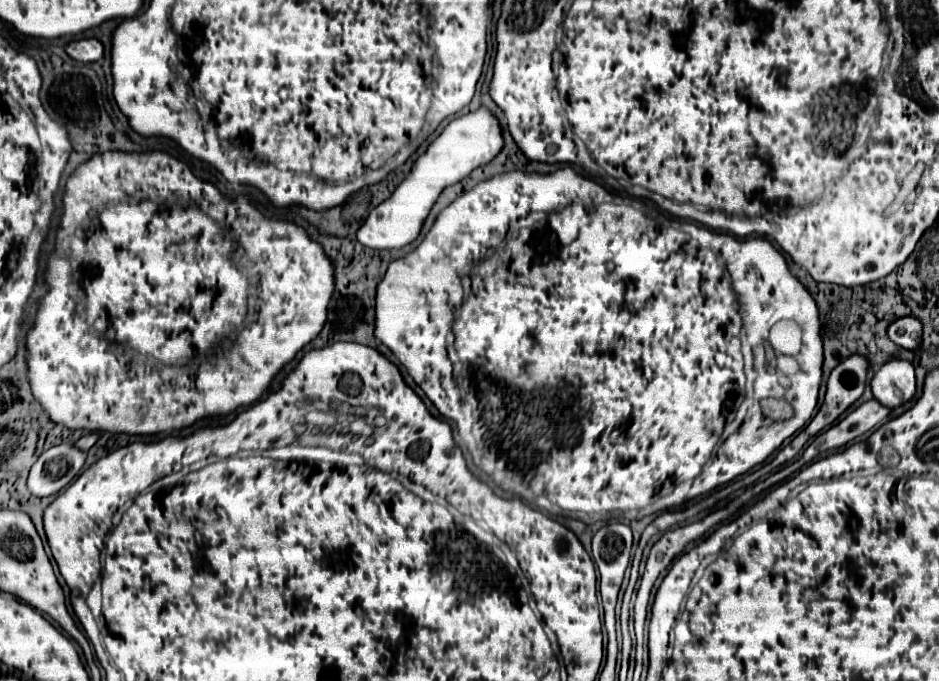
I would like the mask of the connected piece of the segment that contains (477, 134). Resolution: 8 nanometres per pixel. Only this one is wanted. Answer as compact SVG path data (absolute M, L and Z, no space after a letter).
M486 106L454 118L444 128L444 132L428 146L428 150L416 160L412 172L394 190L394 194L370 212L370 216L358 230L358 242L372 250L400 250L412 244L418 238L422 224L430 214L430 208L438 200L440 192L446 186L466 178L474 168L488 164L502 148L504 136L500 122Z

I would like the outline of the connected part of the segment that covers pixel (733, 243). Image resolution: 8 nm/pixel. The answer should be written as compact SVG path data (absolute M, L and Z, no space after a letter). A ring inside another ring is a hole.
M568 166L568 168L560 168L560 170L556 170L556 172L550 172L550 174L538 174L538 172L520 172L520 170L514 170L514 172L504 172L504 174L498 174L498 176L494 176L494 178L490 178L490 180L484 180L484 182L478 182L478 184L476 184L476 186L474 186L474 188L472 188L472 190L468 190L468 192L464 192L464 194L462 194L462 196L460 196L460 198L456 198L456 202L452 202L452 206L446 206L446 208L444 208L444 210L442 210L442 212L440 212L440 214L438 214L438 218L436 218L436 222L434 222L434 226L432 226L432 228L430 228L430 232L428 232L428 234L426 234L426 238L424 238L424 242L422 242L422 244L420 244L420 246L418 246L418 248L416 248L416 250L412 250L412 252L410 252L410 254L406 254L406 256L404 256L404 258L398 258L398 260L394 260L394 262L390 262L390 266L388 266L388 270L386 270L386 274L384 274L384 276L382 276L382 280L380 280L380 282L378 282L378 286L376 286L376 322L374 322L374 324L376 324L376 328L374 328L374 336L376 336L376 338L378 338L378 340L380 340L380 342L382 342L382 344L384 344L384 346L386 346L386 348L388 348L388 350L390 350L390 352L392 352L392 354L394 354L394 356L396 356L396 358L398 358L398 360L400 360L400 364L402 364L402 366L404 366L404 368L406 368L406 370L408 370L408 374L410 374L410 376L412 376L412 380L414 380L414 382L416 382L416 384L418 384L418 386L420 386L420 388L422 388L422 392L424 392L424 394L426 394L426 396L428 396L428 398L430 398L430 400L432 400L432 404L434 404L434 406L436 406L436 408L438 408L438 412L440 412L440 414L442 414L442 416L444 416L444 418L448 418L448 420L454 420L454 422L456 422L456 424L458 424L458 434L460 434L460 440L462 440L462 442L464 442L464 444L466 444L466 448L468 448L468 452L470 452L470 454L472 454L472 462L474 462L474 464L476 464L476 468L480 468L480 470L482 470L482 472L486 472L486 474L488 474L488 476L490 476L490 478L492 478L492 480L494 480L494 484L498 484L498 486L500 486L500 488L502 488L502 490L506 490L506 492L510 492L510 494L512 494L512 496L518 496L518 498L522 498L522 500L528 500L528 502L530 502L530 500L532 500L532 498L534 498L534 500L533 500L533 501L532 501L532 504L531 504L531 505L533 505L533 507L535 507L535 508L537 508L537 509L539 509L539 510L542 510L542 511L545 511L545 510L547 510L547 511L548 511L548 512L549 512L549 513L550 513L550 514L551 514L551 515L554 515L554 516L560 516L560 515L555 515L555 514L554 514L554 513L555 513L555 511L554 511L554 510L553 510L553 509L552 509L552 504L554 504L554 506L558 506L558 508L560 508L560 510L562 510L562 511L564 511L564 512L565 512L565 514L563 514L563 515L561 515L561 516L564 516L564 517L569 517L569 518L572 518L572 519L575 519L575 520L579 520L579 521L582 521L582 522L584 522L584 523L585 523L585 524L586 524L586 525L589 525L589 524L594 524L594 523L595 523L595 522L597 522L597 521L604 521L604 522L609 522L609 521L611 521L611 519L613 519L613 516L614 516L614 518L626 518L626 520L640 520L640 518L644 518L644 516L650 516L650 514L652 514L652 498L654 498L654 496L656 496L656 494L658 494L658 492L660 492L660 490L662 490L662 488L664 488L664 482L670 482L670 484L674 484L674 486L672 486L672 490L676 490L676 486L684 486L684 488L680 488L680 490L684 490L684 494L688 494L688 500L692 500L692 499L694 499L694 498L696 498L696 497L698 497L698 496L701 496L701 495L703 495L703 494L706 494L706 493L709 493L709 492L711 492L711 491L713 491L713 490L714 490L714 489L716 489L716 488L718 488L718 487L719 487L719 486L722 486L722 485L724 485L724 484L726 484L726 483L728 483L728 482L731 482L731 481L733 481L733 480L735 480L735 479L736 479L736 478L737 478L737 477L738 477L738 476L742 476L742 474L746 474L746 472L750 472L750 470L752 470L752 468L754 468L754 466L758 466L758 464L762 464L762 462L764 462L764 460L766 460L766 458L768 458L768 454L772 454L772 453L773 453L773 452L774 452L774 451L775 451L775 450L778 450L778 448L780 448L780 446L781 446L781 445L782 445L782 443L783 443L783 442L784 442L784 440L786 440L786 439L787 439L787 438L790 438L790 437L791 437L791 436L792 436L792 434L794 434L794 433L796 433L796 432L798 432L798 430L800 430L800 428L803 428L803 427L804 427L804 426L805 426L805 425L806 425L806 423L807 423L807 422L808 422L808 421L809 421L809 420L811 420L811 418L812 418L812 417L813 417L813 415L814 415L814 412L815 412L815 410L816 410L816 404L818 404L818 390L820 390L820 384L822 384L822 362L824 362L824 356L822 356L822 338L820 338L820 312L818 312L818 306L816 306L816 302L814 302L814 298L812 298L812 294L810 294L810 292L808 292L808 290L806 290L806 288L804 288L804 284L802 284L802 282L800 282L800 280L798 280L798 278L796 278L796 276L794 276L794 274L792 274L792 272L790 272L790 268L788 268L788 264L786 264L786 260L784 260L784 256L782 256L782 254L780 254L780 252L778 252L778 250L776 250L776 248L774 248L774 246L772 246L772 244L770 244L770 242L768 242L768 240L766 240L766 238L760 238L760 236L754 236L754 238L734 238L734 236L730 236L730 234L718 234L718 232L712 232L712 230L708 230L708 228L698 228L698 226L696 226L696 224L688 224L688 222L682 222L682 220L678 220L678 218L672 218L672 216L668 216L668 218L652 218L652 216L650 216L650 214L648 214L648 212L644 212L644 210L640 210L640 208L634 208L634 206L632 206L632 204L626 204L626 202L620 202L620 200L616 200L616 198L612 198L612 194L603 194L603 193L606 193L606 192L610 192L610 191L608 191L608 190L606 190L606 188L604 188L604 186L600 186L600 184L596 184L596 182L594 182L594 180L590 180L590 178L584 178L584 176L580 176L580 174L578 174L578 172L576 172L576 170L574 170L574 168L570 168L570 166ZM532 210L540 210L540 212L546 212L546 214L548 214L548 212L552 212L552 210L556 210L556 212L552 212L552 214L548 214L548 218L546 218L546 222L544 222L544 226L536 226L536 228L534 228L534 226L532 226L532 228L520 228L520 230L512 230L512 232L510 232L510 234L508 234L508 224L510 224L510 220L516 220L516 218L522 218L522 216L526 216L526 214L528 214L528 212L532 212ZM486 252L488 252L488 254L490 254L490 256L488 256L488 258L484 258L484 262L476 262L476 266L474 266L474 260L482 260L482 256L484 256L484 254L486 254ZM456 306L460 306L460 314L458 314L458 318L456 318L456 320L454 320L454 322L452 322L452 312L454 312L454 308L456 308ZM782 318L794 318L794 320L796 320L796 322L798 322L798 324L800 324L800 326L802 326L802 330L804 330L804 338L802 338L802 350L800 350L800 354L798 354L798 356L796 356L796 360L798 360L798 362L800 362L800 366L802 366L802 372L800 372L800 374L784 374L784 372L782 372L782 370L780 370L780 368L778 368L778 366L777 366L777 370L775 370L775 369L773 369L773 371L768 371L768 369L769 369L769 368L770 368L770 365L771 365L771 363L770 363L770 361L767 361L767 358L766 358L766 340L768 340L768 337L769 337L769 332L770 332L770 328L772 328L772 326L774 326L774 324L776 324L776 322L778 322L778 320L782 320ZM450 326L452 326L452 334L454 334L454 350L456 350L456 354L458 354L458 358L460 358L460 360L464 360L464 362L470 362L470 364L472 364L472 368L470 368L470 370L472 370L472 372L470 372L470 378L472 378L472 386L474 386L474 398L476 398L476 410L472 410L472 408L468 408L468 410L464 410L464 412L462 412L462 396L460 396L460 390L458 390L458 386L456 386L456 382L454 382L454 380L452 380L452 362L450 362L450 360L448 360L448 354L446 354L446 344L444 344L444 338L446 338L446 334L448 334L448 330L450 330ZM476 430L492 430L492 434L486 434L486 438L482 438L482 436L480 436L480 438L474 438L474 434L476 434Z

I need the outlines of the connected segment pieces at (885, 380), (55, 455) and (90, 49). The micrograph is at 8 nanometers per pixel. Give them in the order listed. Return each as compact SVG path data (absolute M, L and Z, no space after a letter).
M890 360L876 370L872 382L874 398L888 408L898 408L916 394L916 374L908 360Z
M62 442L40 454L28 476L28 490L34 496L54 496L68 486L82 470L86 452L72 442Z
M82 38L82 40L72 40L66 46L66 54L76 62L96 62L104 56L104 48L96 38Z

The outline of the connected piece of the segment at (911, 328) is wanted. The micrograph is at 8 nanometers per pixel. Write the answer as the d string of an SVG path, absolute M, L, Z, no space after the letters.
M912 316L900 318L892 322L892 326L888 328L888 336L900 348L916 350L922 342L922 324L918 318L912 318Z

